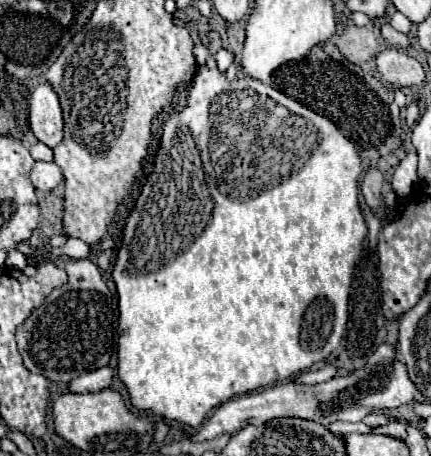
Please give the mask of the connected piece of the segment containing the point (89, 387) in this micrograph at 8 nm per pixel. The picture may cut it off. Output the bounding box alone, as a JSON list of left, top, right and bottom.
[69,367,113,393]

